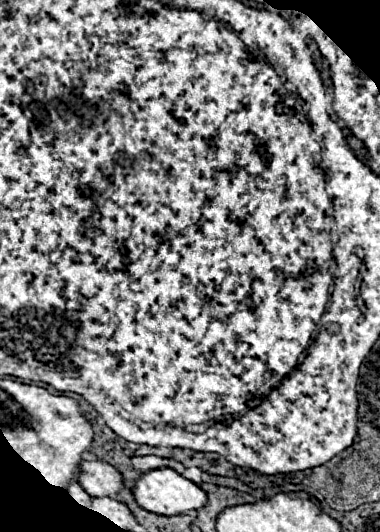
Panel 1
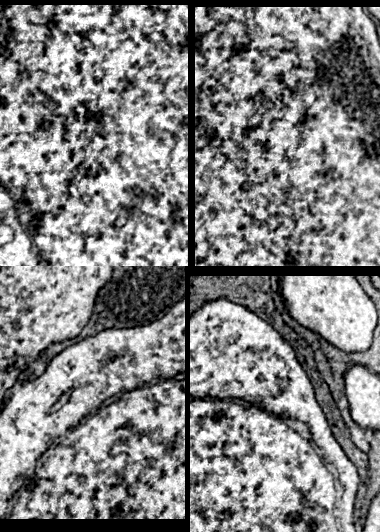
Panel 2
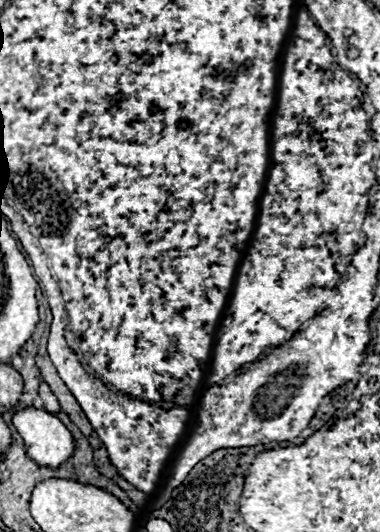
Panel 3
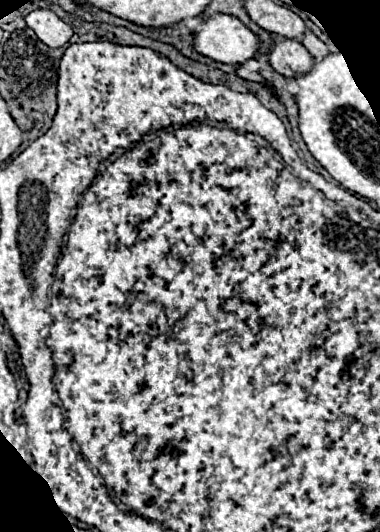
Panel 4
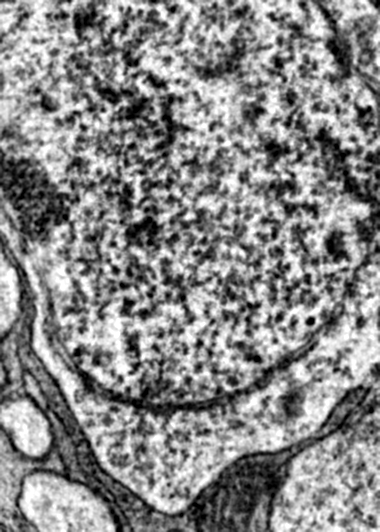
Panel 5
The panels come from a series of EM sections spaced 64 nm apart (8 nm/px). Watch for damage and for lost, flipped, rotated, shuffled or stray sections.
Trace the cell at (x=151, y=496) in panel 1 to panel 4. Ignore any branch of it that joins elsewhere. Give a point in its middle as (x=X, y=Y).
(x=222, y=37)

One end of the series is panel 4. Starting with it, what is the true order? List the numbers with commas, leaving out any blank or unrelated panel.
4, 3, 5, 2, 1

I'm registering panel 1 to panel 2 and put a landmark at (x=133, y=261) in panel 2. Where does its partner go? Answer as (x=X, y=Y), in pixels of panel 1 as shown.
(x=35, y=55)

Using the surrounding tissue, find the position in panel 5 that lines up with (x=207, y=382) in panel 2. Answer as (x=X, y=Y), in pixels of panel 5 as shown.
(x=181, y=426)

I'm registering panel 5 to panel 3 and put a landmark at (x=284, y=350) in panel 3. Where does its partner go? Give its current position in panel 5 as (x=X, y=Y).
(x=299, y=355)

